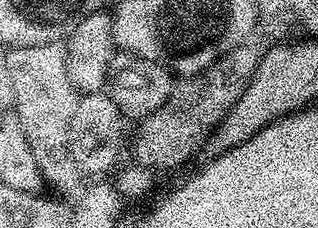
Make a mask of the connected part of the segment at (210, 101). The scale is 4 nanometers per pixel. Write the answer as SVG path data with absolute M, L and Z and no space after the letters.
M242 45L218 57L206 71L174 82L173 91L162 107L136 124L132 158L144 167L154 169L179 167L200 147L202 150L213 134L213 128L225 120L231 105L235 105L235 101L243 97L247 85L251 85L258 58L258 52L253 52L249 45Z

